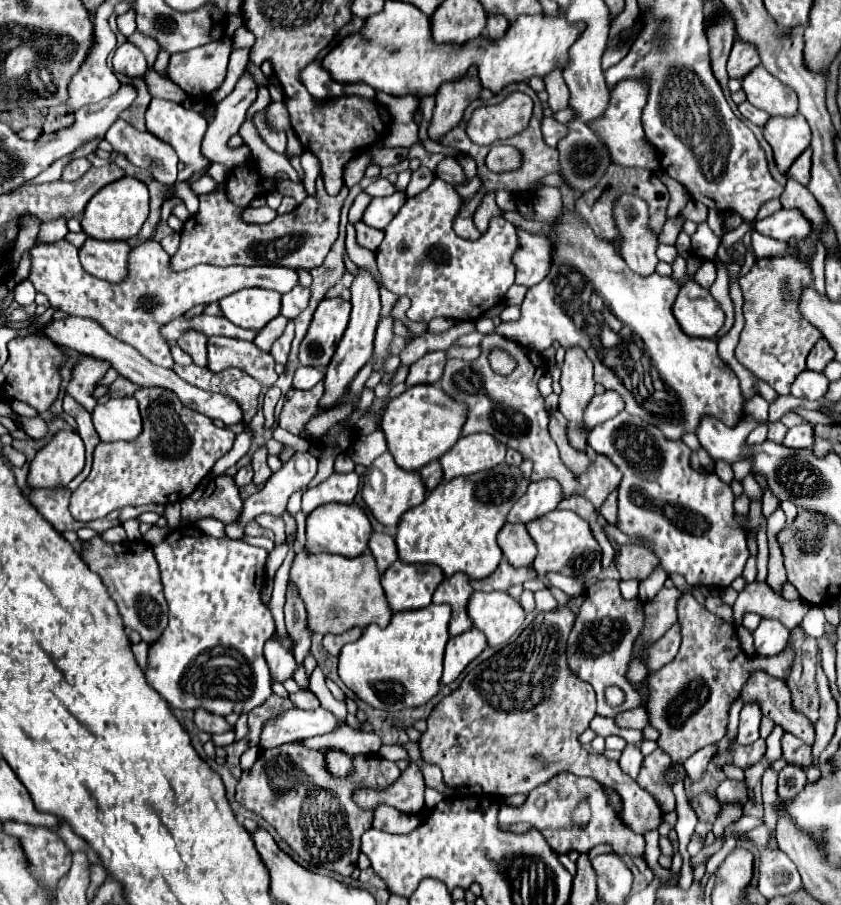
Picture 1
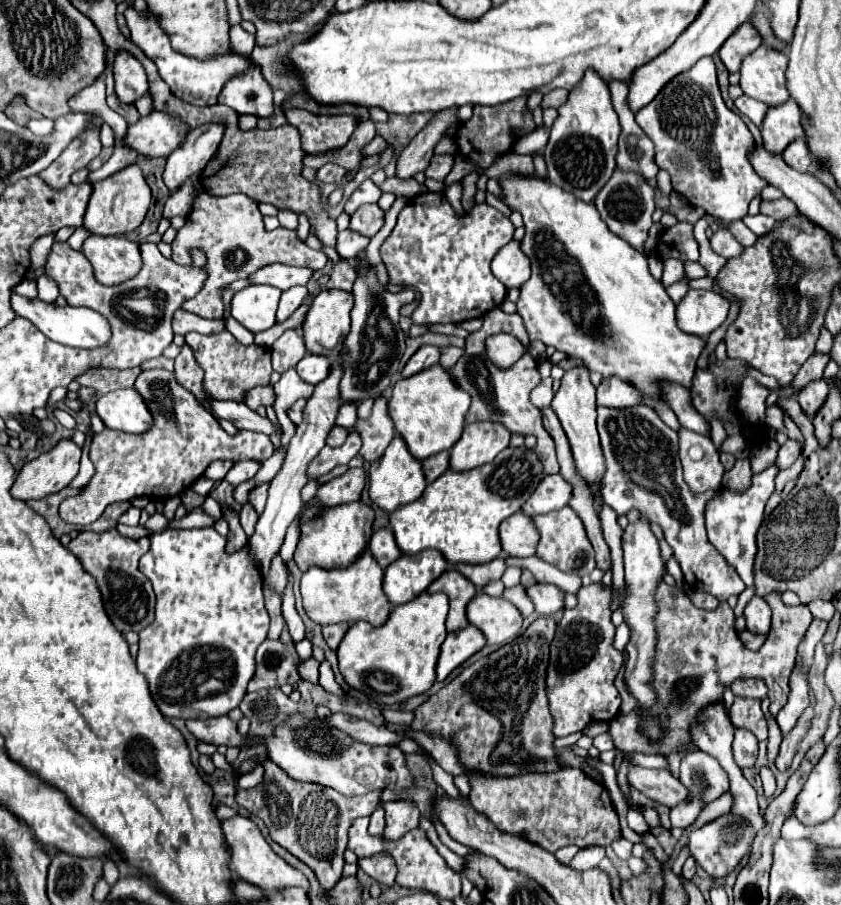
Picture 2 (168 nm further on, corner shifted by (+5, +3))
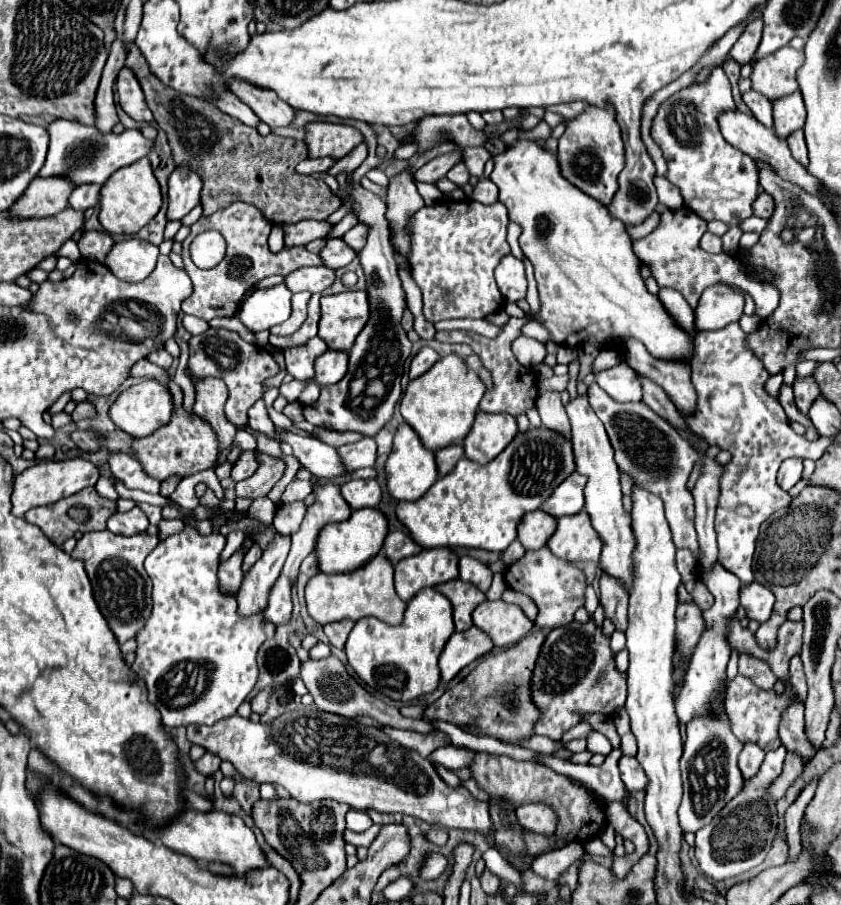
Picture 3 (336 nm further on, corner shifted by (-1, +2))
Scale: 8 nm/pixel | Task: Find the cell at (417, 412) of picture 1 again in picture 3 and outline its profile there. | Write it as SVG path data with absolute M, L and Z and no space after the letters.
M451 353L439 359L439 363L431 367L431 371L423 373L415 381L409 381L399 411L403 419L423 439L423 445L427 445L427 449L431 451L437 451L447 445L461 443L467 437L483 393L485 393L485 385L479 379L479 375L467 367L463 357Z

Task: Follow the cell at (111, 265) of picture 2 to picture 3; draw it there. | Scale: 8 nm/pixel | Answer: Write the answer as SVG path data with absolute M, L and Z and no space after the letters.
M125 239L115 243L109 251L105 265L109 271L127 283L139 283L155 269L159 257L159 247L143 239Z

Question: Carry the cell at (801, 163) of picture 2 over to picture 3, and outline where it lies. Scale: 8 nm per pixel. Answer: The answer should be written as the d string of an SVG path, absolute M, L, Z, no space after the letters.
M803 129L795 131L793 135L789 135L789 137L787 137L787 143L789 143L789 149L791 149L793 157L795 157L801 165L807 167L809 159L807 159L807 145L805 145L805 137L803 137Z

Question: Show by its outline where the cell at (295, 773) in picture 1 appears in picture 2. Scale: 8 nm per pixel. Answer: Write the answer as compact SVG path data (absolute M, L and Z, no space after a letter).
M269 758L263 762L265 776L255 788L235 790L235 802L247 808L251 814L259 816L271 834L271 838L289 850L293 856L303 860L319 878L325 888L333 888L341 880L345 866L343 852L347 848L349 824L361 816L371 816L381 804L381 790L367 792L363 796L341 798L337 790L317 786L313 782L293 782L275 762Z

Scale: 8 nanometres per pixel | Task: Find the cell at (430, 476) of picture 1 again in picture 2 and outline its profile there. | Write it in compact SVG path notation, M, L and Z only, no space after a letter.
M445 450L445 452L439 452L437 456L429 456L421 464L423 464L425 480L431 484L435 478L439 478L449 468L449 452Z

